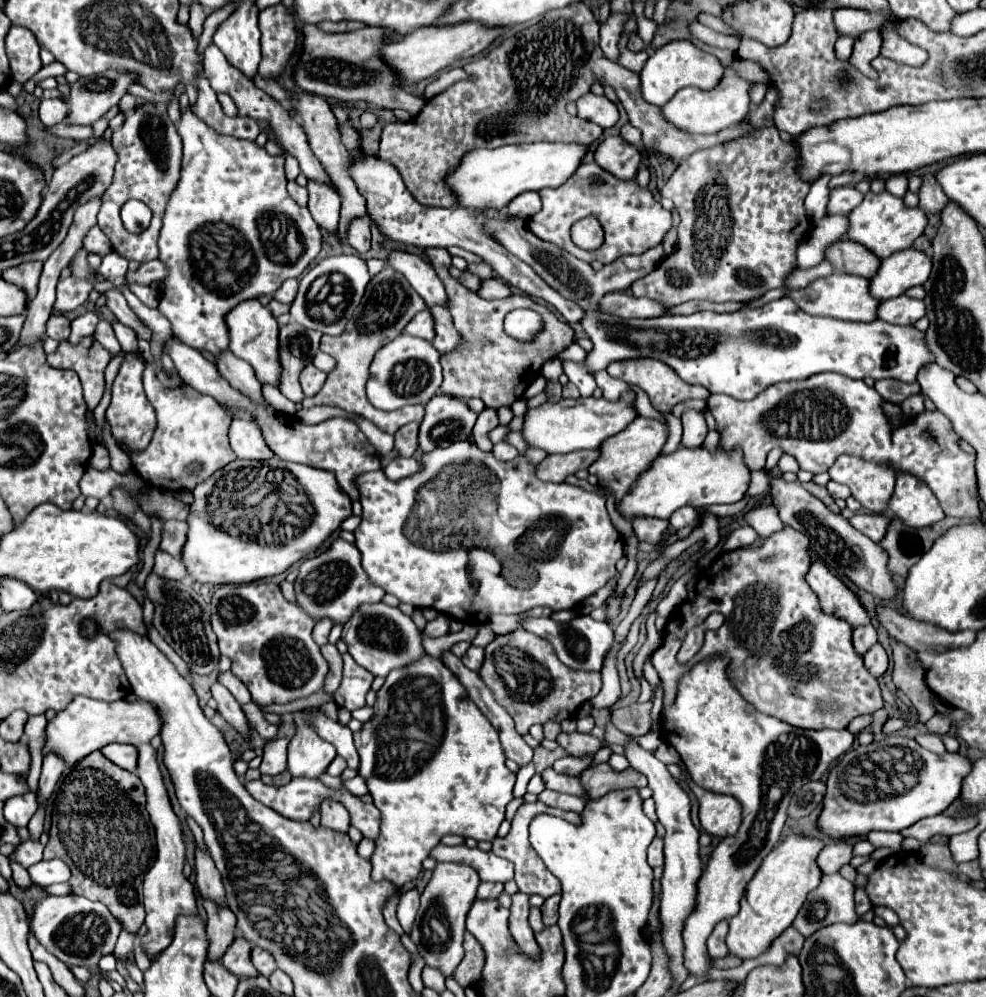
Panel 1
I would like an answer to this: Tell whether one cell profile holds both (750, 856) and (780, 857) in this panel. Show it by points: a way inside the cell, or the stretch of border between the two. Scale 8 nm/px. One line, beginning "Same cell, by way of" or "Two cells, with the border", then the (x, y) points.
Two cells, with the border (729, 920), (739, 913), (740, 901), (746, 892), (748, 883), (760, 868), (764, 857), (771, 850), (774, 850), (774, 847), (778, 845), (782, 837)

